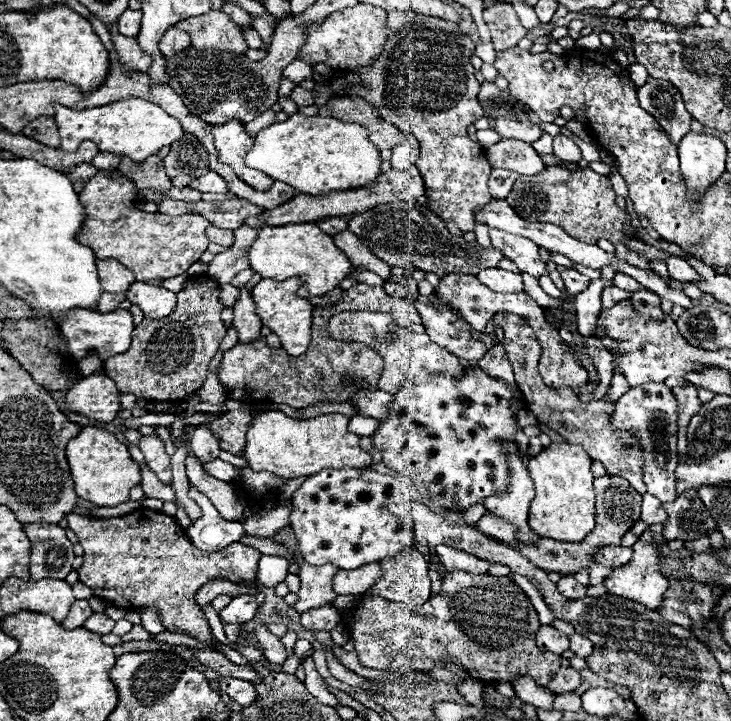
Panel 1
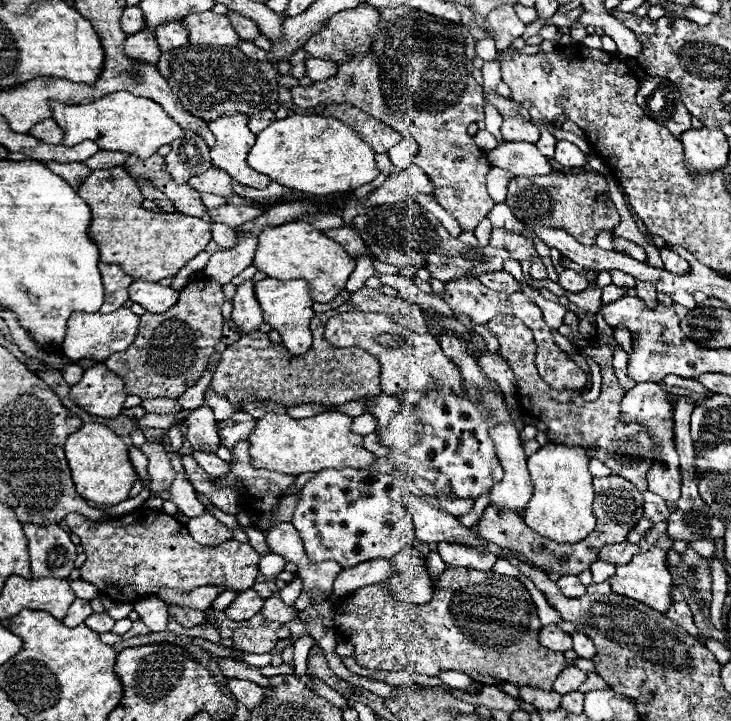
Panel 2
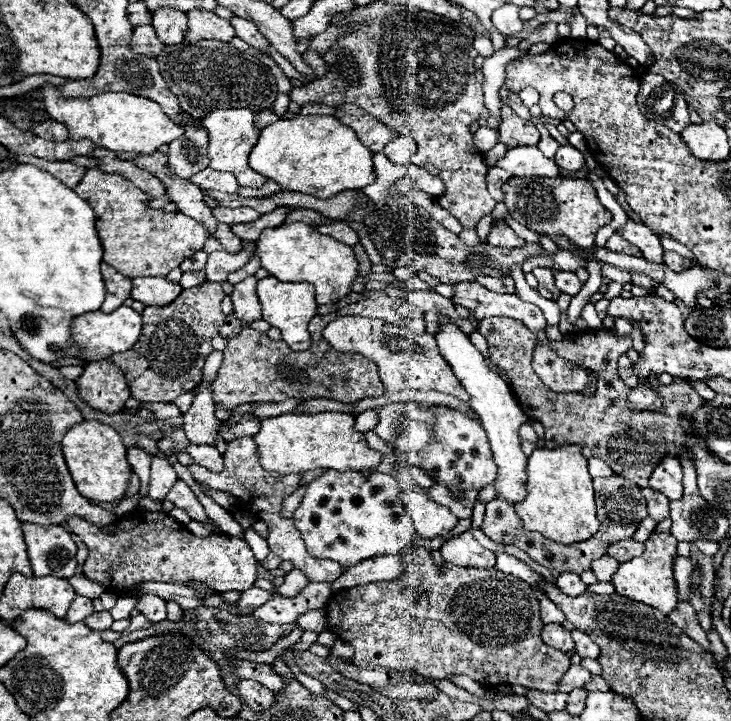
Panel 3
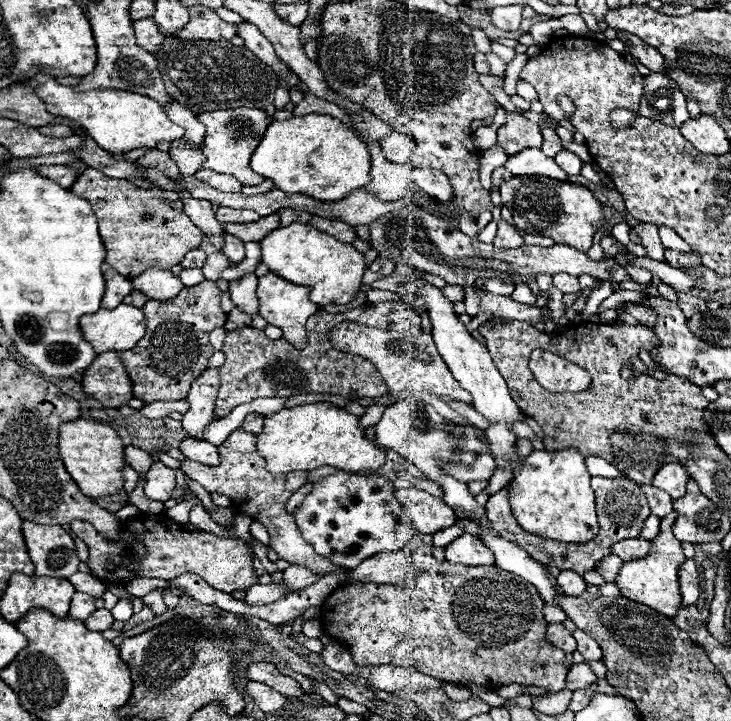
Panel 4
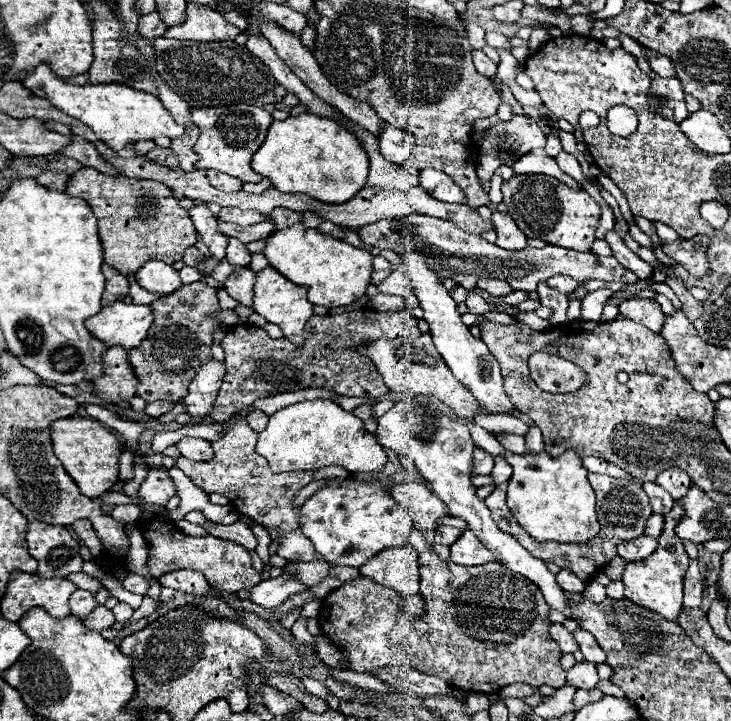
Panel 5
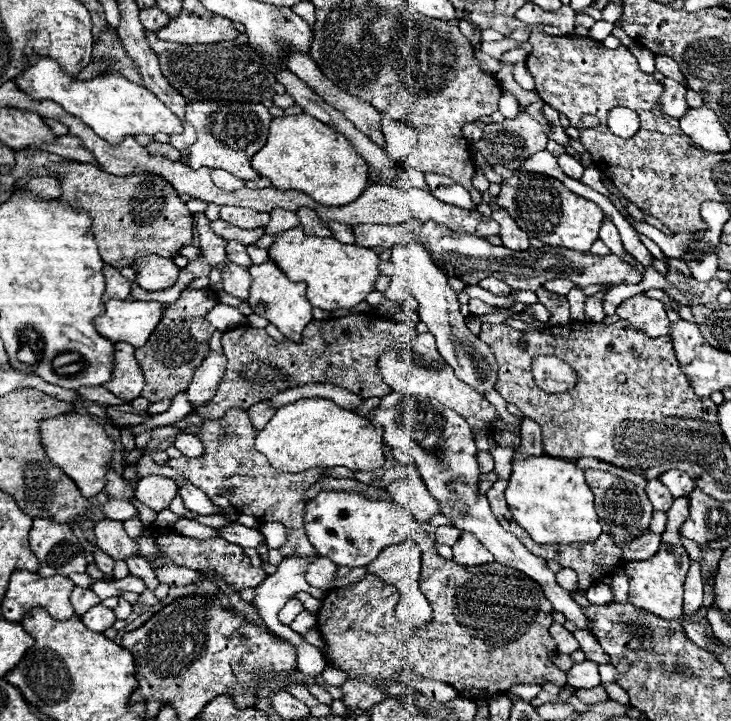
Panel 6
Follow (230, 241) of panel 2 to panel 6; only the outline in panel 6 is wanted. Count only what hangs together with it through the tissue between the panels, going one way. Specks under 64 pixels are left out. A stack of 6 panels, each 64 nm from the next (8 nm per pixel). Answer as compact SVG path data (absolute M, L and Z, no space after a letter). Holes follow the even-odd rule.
M228 242L226 254L228 254L228 262L234 262L234 264L238 264L238 266L248 268L248 266L252 264L246 248L244 248L242 244L238 244L238 242Z

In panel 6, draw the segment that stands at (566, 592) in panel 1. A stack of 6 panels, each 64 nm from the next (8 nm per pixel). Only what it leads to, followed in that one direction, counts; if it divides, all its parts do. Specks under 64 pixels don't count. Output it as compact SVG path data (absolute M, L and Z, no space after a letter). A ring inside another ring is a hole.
M560 568L558 572L556 572L556 582L564 588L564 590L568 590L568 592L574 592L578 586L578 580L576 580L576 572L572 572L572 568Z

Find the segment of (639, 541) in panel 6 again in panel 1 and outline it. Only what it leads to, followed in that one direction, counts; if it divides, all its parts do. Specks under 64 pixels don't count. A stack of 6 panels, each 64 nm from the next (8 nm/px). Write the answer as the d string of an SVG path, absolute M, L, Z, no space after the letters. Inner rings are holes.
M602 546L594 554L596 562L608 564L612 568L624 566L624 562L630 562L630 558L632 558L632 548L624 548L624 546Z

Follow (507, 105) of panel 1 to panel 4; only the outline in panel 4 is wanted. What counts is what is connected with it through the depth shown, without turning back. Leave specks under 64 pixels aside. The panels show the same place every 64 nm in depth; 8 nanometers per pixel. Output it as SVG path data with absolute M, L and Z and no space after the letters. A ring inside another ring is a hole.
M508 112L506 124L498 128L496 144L508 154L518 154L526 148L540 148L542 146L542 132L540 126L524 118L522 114Z

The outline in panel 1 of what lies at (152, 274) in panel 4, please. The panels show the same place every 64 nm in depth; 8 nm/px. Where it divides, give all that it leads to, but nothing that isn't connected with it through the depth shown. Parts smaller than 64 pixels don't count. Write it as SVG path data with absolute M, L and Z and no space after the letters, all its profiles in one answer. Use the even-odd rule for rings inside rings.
M134 282L126 298L140 306L146 318L164 318L176 306L176 292L148 282Z

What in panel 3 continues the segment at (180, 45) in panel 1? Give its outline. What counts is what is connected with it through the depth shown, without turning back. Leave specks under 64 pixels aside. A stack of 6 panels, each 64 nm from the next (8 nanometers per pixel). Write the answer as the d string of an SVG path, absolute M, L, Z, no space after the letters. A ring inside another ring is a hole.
M160 8L154 12L152 26L156 28L158 38L164 44L174 44L174 42L184 42L184 32L186 32L186 12L176 10L176 8Z

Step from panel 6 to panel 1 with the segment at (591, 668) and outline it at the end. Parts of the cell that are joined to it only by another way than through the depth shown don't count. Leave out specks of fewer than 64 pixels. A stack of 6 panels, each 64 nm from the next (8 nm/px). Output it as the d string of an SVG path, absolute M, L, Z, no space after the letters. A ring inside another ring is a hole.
M562 668L556 672L552 682L548 684L548 690L552 690L554 694L566 694L568 690L576 690L580 686L580 682L582 682L582 676L578 670Z

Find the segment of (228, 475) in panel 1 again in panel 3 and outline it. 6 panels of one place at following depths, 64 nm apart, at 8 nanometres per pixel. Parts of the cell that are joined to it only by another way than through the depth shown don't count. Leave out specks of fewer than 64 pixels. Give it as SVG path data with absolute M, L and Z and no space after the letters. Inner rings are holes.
M188 444L188 446L186 446L186 454L190 454L190 458L192 458L196 464L200 464L200 466L212 470L212 472L220 472L220 470L224 468L222 456L220 456L220 452L216 450L216 446Z

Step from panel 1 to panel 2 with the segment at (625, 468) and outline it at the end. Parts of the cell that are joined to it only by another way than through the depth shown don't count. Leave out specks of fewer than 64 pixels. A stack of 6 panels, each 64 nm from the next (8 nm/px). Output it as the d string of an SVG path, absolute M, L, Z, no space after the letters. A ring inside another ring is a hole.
M496 316L488 324L484 324L500 342L498 354L506 360L506 364L512 368L516 376L518 386L518 406L524 414L538 418L548 428L548 442L550 444L566 444L566 446L582 446L588 454L588 458L602 460L612 474L618 474L626 480L630 480L640 492L646 490L646 472L652 466L652 460L648 458L648 452L656 448L656 442L652 440L652 434L638 422L624 424L622 412L620 412L620 398L624 398L626 390L620 388L614 368L612 368L612 356L614 348L598 338L590 338L588 346L580 352L580 356L592 358L602 368L602 390L600 396L594 402L582 400L578 392L558 392L546 386L546 382L538 376L534 366L534 354L536 344L534 336L518 318L514 316Z

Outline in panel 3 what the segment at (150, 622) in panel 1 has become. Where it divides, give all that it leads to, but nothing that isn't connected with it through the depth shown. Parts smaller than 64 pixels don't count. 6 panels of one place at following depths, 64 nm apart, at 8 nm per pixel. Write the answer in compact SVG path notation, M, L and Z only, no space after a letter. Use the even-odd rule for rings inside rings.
M144 594L138 598L136 608L148 616L150 622L162 622L166 620L166 600L162 600L156 594Z

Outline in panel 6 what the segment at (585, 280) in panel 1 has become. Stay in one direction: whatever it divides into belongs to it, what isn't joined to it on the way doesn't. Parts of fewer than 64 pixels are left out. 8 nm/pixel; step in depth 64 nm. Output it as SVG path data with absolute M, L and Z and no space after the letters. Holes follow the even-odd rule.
M558 278L558 280L546 282L542 288L548 290L548 292L554 292L554 294L562 294L564 296L564 294L568 294L574 288L574 284L568 282L568 280L564 280L564 278Z

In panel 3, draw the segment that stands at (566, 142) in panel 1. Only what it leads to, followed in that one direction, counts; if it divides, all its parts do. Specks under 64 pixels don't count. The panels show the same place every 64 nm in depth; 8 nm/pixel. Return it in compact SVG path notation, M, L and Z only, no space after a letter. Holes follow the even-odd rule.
M560 146L556 152L556 164L568 172L578 172L584 168L584 154L574 146Z

